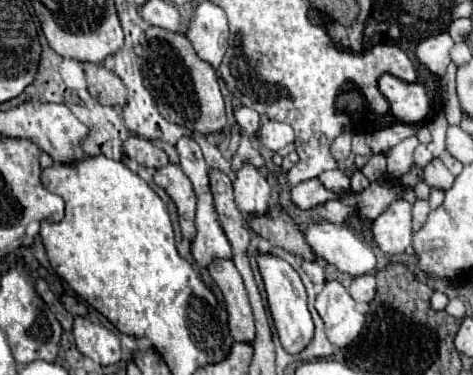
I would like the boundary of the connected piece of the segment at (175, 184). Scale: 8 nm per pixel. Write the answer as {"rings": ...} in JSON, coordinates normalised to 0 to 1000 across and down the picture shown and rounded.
{"rings":[[[353,437],[328,459],[328,485],[362,523],[378,560],[378,603],[391,640],[412,635],[412,555],[416,528],[404,480],[391,469],[391,459],[378,448],[378,437]]]}

